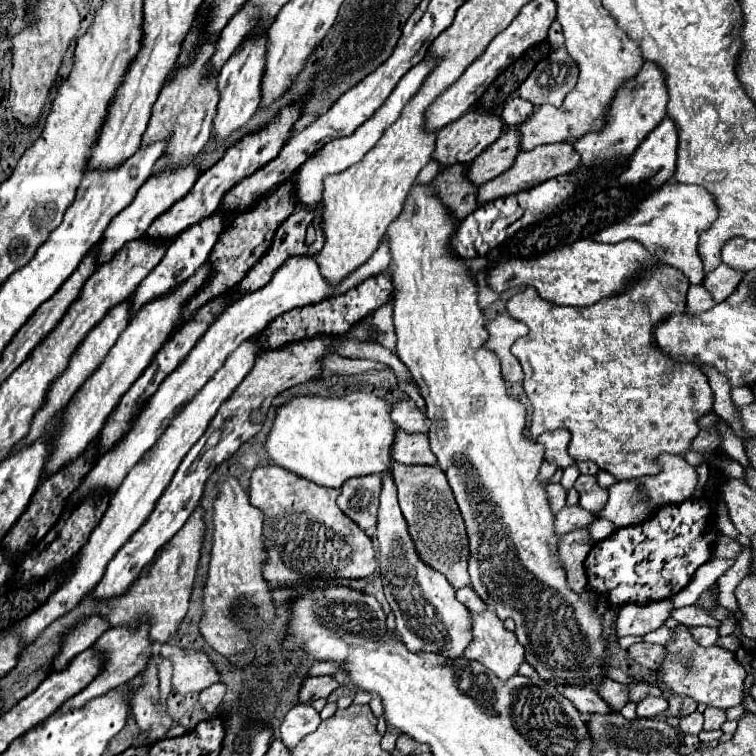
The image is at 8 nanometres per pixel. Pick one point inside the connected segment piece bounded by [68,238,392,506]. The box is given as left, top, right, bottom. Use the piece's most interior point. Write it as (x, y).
(298, 283)

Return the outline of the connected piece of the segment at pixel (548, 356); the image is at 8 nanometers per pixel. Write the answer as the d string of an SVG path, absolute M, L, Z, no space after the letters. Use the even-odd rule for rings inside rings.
M664 264L640 278L626 296L610 296L610 300L600 300L598 304L584 308L546 302L534 288L526 288L526 292L512 296L508 302L508 314L530 328L528 336L512 345L511 352L522 364L524 392L534 406L530 426L532 436L536 438L538 434L556 428L570 430L570 456L576 462L596 462L600 470L610 472L616 480L658 474L662 470L656 466L660 454L666 452L680 456L688 452L692 440L700 432L698 420L712 410L714 394L700 368L694 368L692 364L674 366L672 360L656 350L652 342L654 324L672 314L686 312L688 288L688 278L680 270Z

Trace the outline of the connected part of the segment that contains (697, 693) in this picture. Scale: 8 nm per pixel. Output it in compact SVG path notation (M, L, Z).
M682 626L674 630L674 642L666 644L670 656L666 656L666 664L662 672L658 672L658 680L664 682L672 694L686 694L694 698L698 704L718 706L718 708L732 708L744 702L744 680L746 670L738 662L734 652L728 652L720 646L704 648L694 642L690 632Z

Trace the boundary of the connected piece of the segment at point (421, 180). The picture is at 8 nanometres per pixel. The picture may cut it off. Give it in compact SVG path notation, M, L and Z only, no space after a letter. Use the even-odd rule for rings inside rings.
M430 160L430 164L426 164L424 168L422 168L422 172L416 176L416 180L414 180L414 184L428 184L438 172L440 172L440 164L436 162L436 160Z

